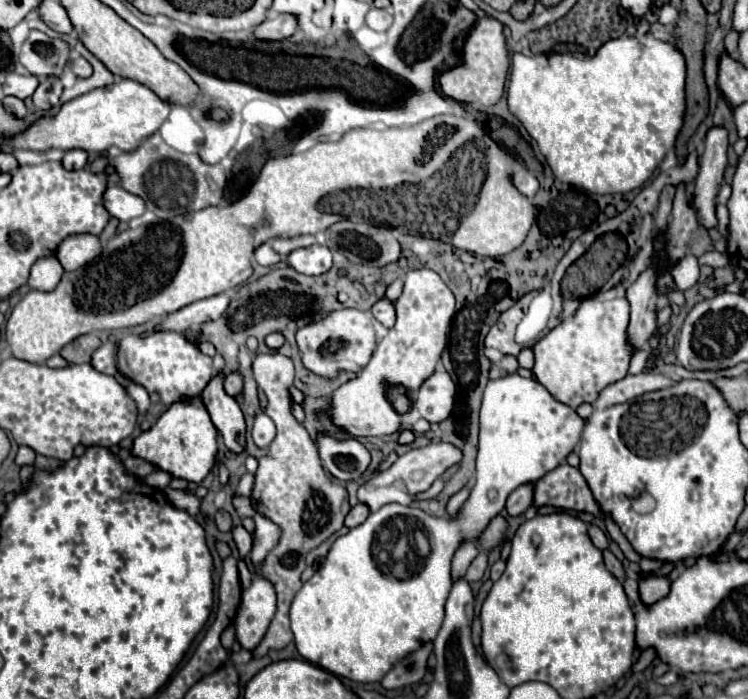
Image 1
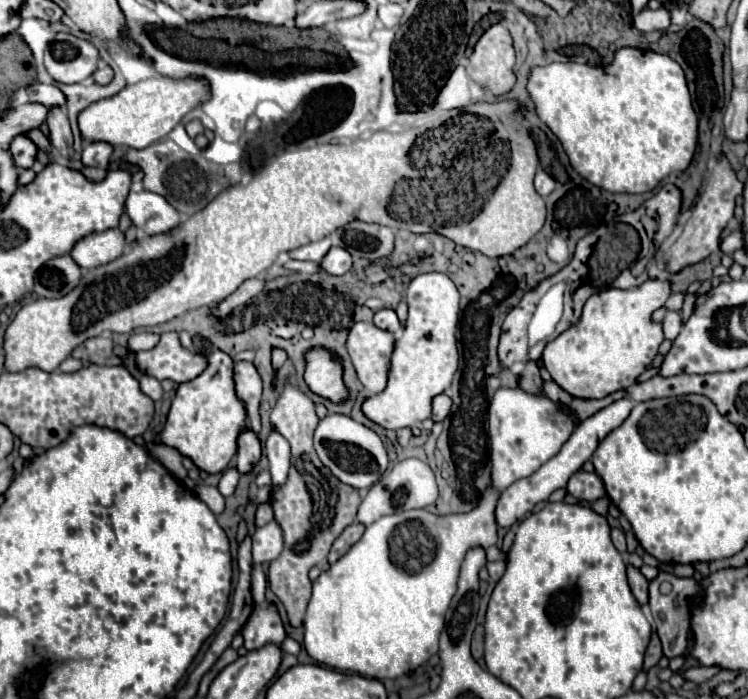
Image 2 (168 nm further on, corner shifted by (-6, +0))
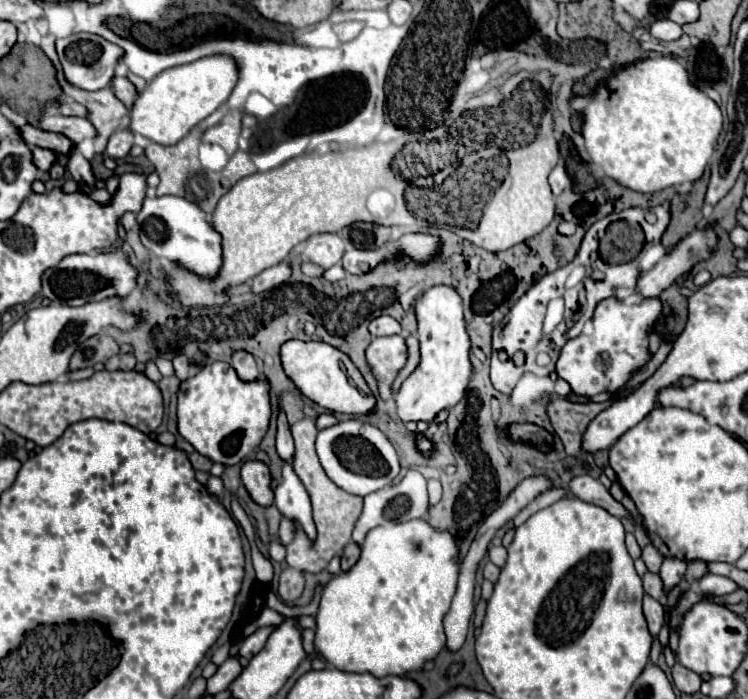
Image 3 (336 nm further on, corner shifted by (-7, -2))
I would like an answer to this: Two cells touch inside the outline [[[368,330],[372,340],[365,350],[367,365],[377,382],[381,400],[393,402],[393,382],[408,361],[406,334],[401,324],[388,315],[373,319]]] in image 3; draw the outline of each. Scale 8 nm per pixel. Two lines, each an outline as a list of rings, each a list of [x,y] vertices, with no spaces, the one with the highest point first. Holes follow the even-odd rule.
[[[381,315],[369,324],[368,326],[369,333],[372,334],[372,337],[376,336],[392,336],[395,334],[401,334],[404,330],[401,327],[401,324],[388,315]]]
[[[406,334],[372,337],[365,350],[365,359],[377,382],[381,400],[394,401],[393,382],[408,361]]]

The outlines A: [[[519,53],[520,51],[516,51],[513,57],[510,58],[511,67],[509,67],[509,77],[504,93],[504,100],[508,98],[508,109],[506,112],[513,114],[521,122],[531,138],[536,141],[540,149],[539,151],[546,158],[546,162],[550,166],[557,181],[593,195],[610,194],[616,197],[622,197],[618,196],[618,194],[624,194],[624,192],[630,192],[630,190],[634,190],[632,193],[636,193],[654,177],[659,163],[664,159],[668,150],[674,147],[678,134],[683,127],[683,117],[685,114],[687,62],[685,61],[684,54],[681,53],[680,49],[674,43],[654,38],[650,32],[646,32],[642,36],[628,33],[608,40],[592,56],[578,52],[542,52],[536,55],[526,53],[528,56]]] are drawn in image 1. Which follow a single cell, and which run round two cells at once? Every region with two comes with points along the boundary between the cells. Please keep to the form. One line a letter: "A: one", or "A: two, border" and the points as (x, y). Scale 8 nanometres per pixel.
A: one

